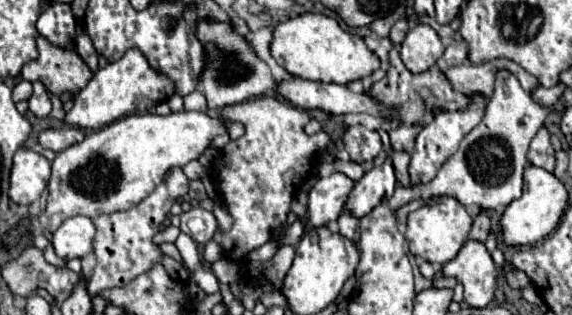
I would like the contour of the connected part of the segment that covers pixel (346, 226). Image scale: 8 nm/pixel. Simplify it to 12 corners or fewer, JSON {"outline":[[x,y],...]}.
{"outline":[[340,215],[340,235],[358,243],[360,227],[358,219],[348,215]]}

